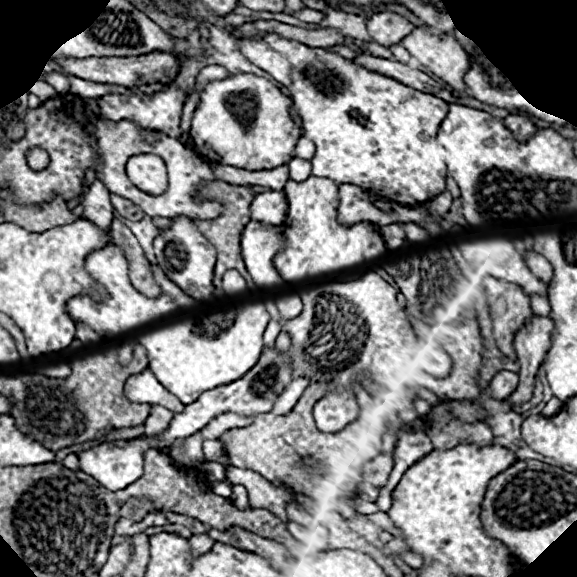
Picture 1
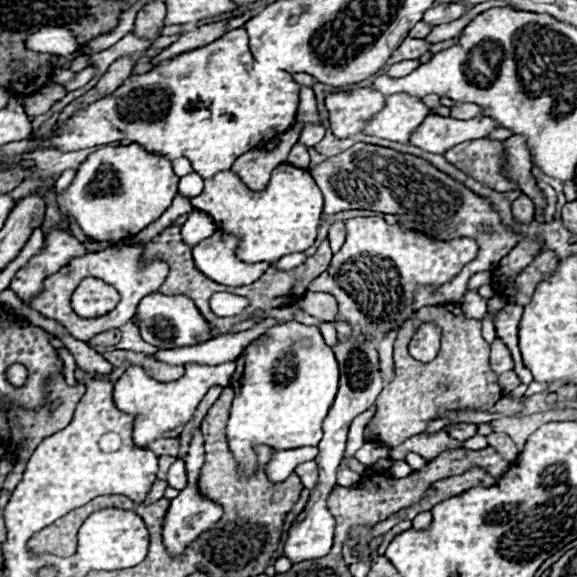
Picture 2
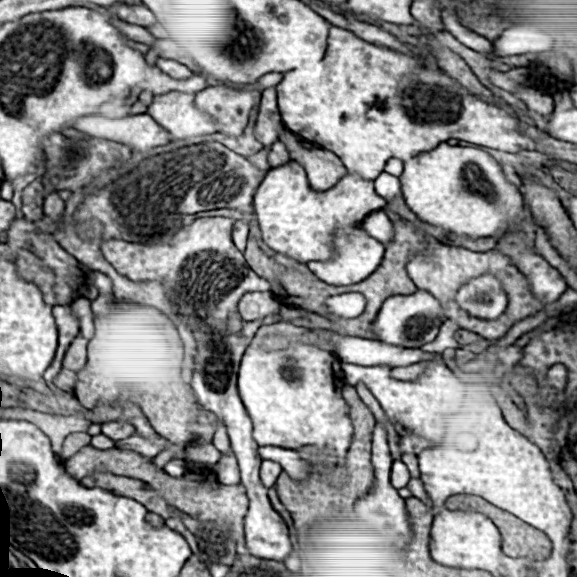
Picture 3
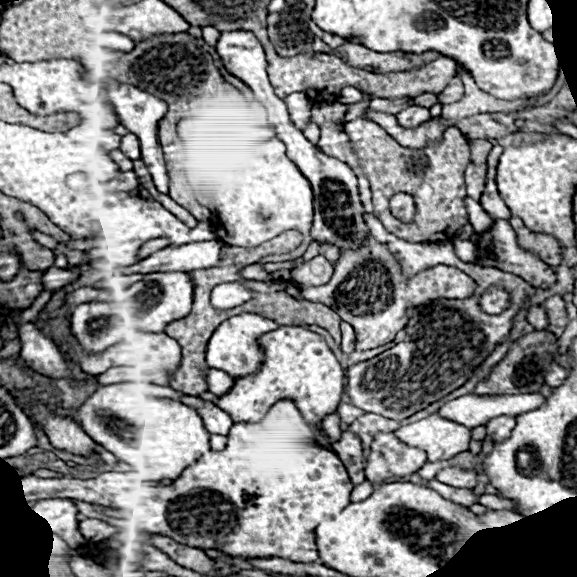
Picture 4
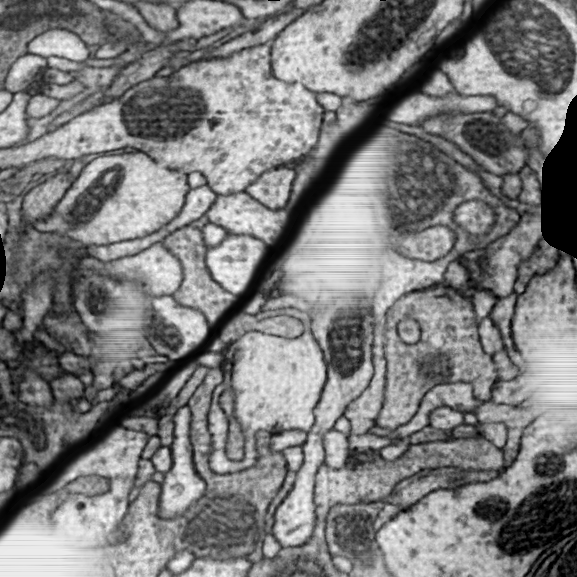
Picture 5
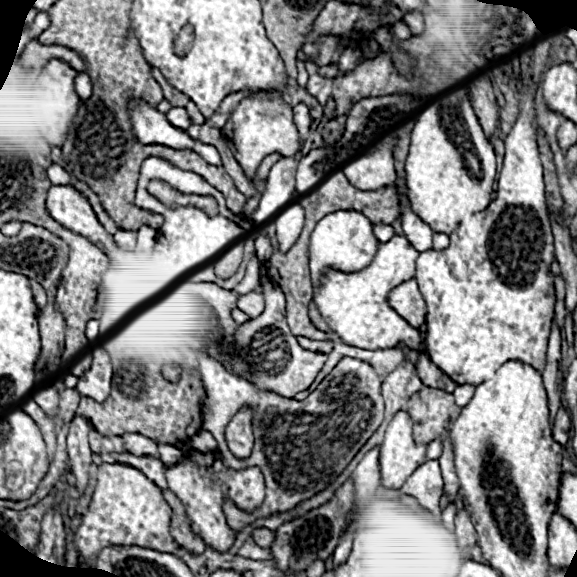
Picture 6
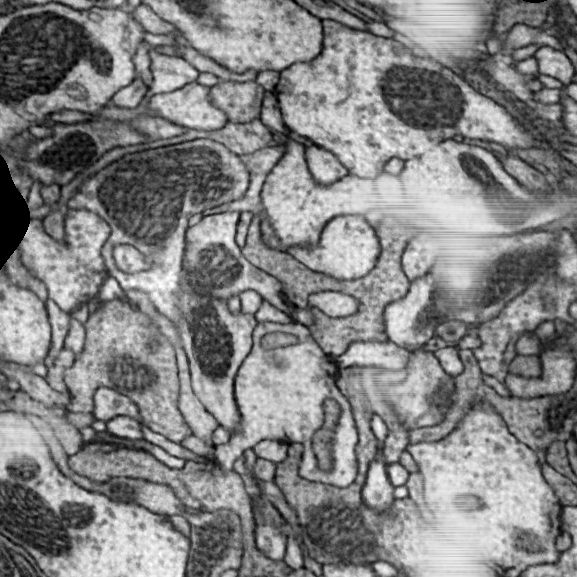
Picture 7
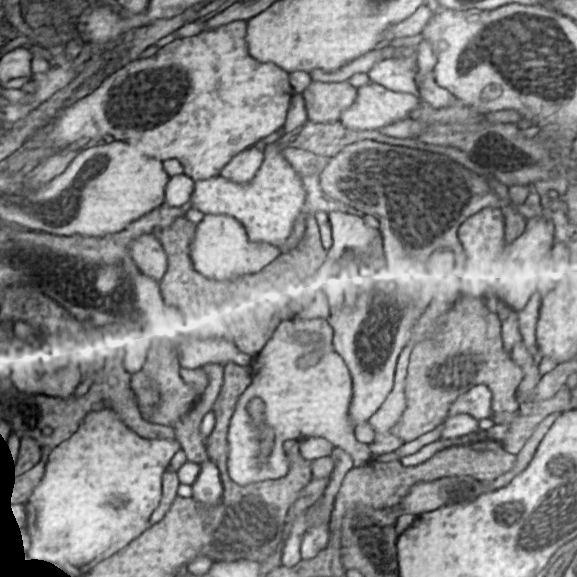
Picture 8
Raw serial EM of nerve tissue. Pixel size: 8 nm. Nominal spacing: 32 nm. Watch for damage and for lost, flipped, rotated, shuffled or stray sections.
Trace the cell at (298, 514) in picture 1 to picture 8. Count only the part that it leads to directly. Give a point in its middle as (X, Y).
(460, 425)

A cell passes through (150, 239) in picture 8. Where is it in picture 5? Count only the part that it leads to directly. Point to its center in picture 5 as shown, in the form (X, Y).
(159, 271)

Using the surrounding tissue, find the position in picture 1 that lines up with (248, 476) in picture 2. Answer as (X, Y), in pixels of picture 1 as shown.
(114, 369)

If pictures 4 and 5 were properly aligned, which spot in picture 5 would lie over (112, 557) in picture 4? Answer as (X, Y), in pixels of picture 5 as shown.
(49, 76)

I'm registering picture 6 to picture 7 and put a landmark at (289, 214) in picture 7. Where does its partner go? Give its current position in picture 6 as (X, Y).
(349, 310)

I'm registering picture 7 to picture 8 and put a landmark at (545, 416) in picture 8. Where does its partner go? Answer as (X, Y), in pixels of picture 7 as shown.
(40, 417)

